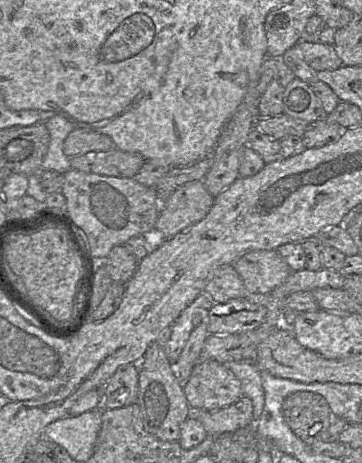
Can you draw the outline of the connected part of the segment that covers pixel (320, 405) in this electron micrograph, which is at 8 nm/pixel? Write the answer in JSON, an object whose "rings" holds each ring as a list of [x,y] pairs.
{"rings":[[[307,391],[288,395],[282,403],[281,412],[291,431],[307,444],[320,440],[333,416],[323,396]]]}

